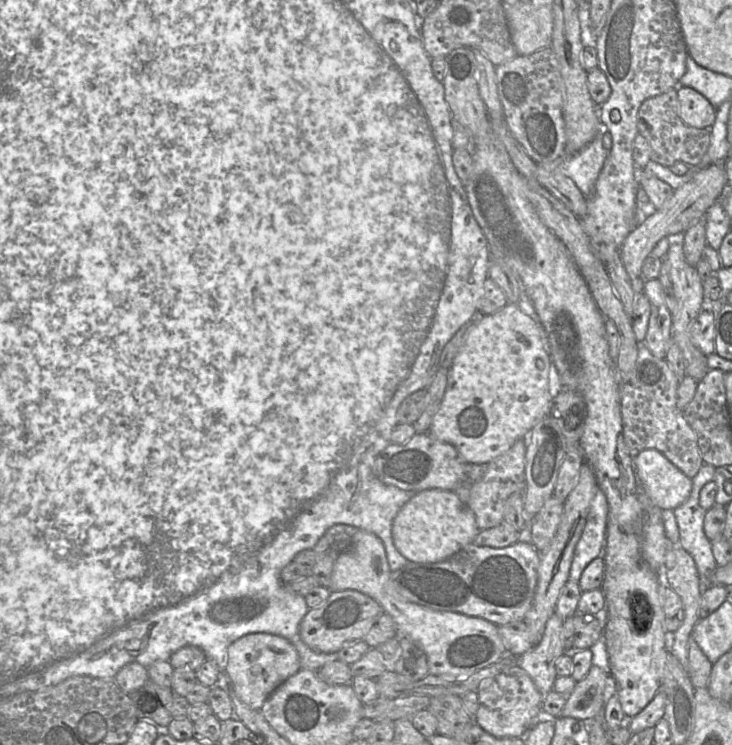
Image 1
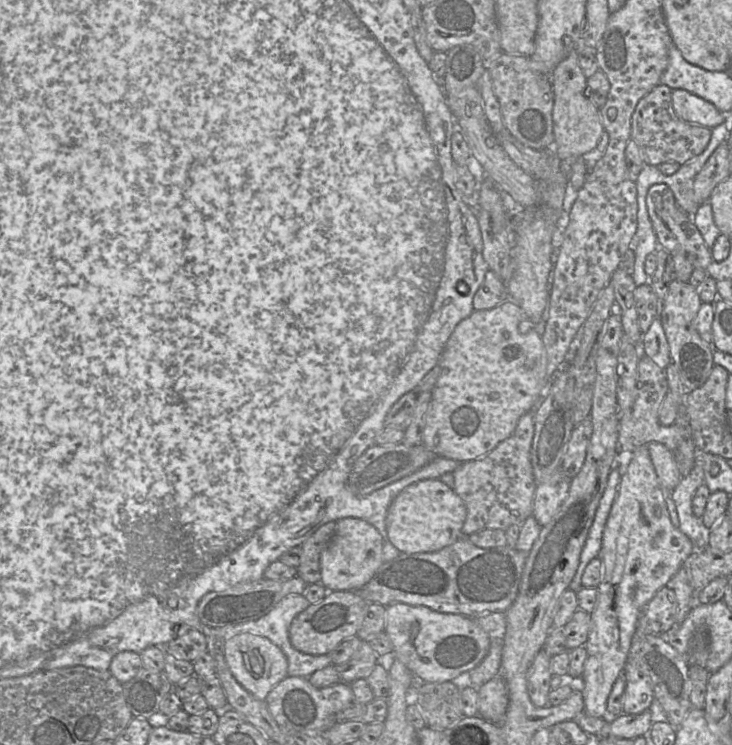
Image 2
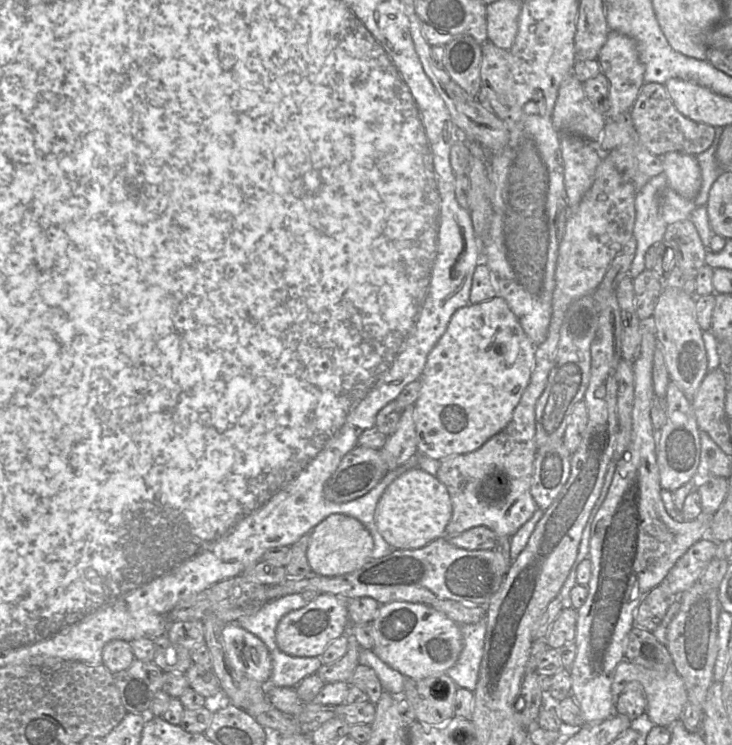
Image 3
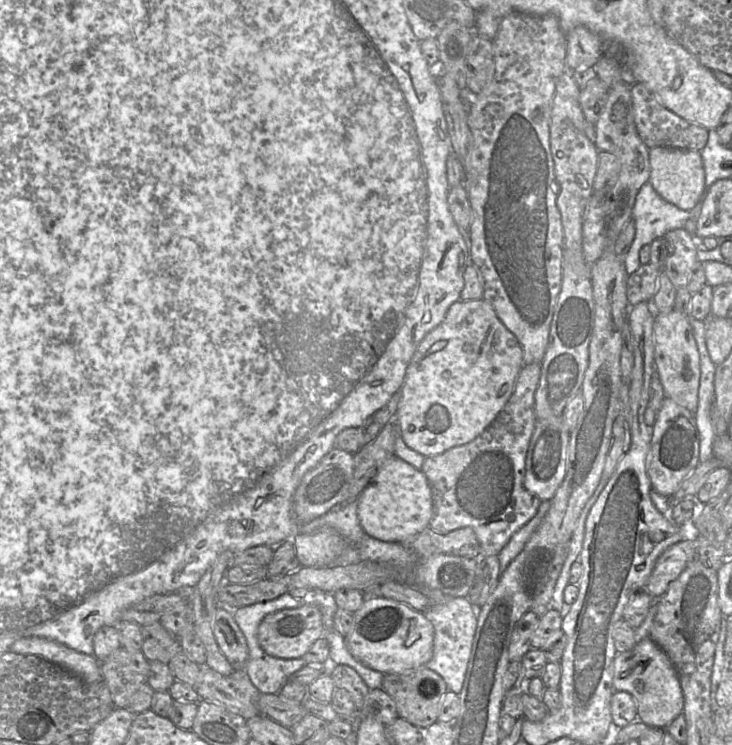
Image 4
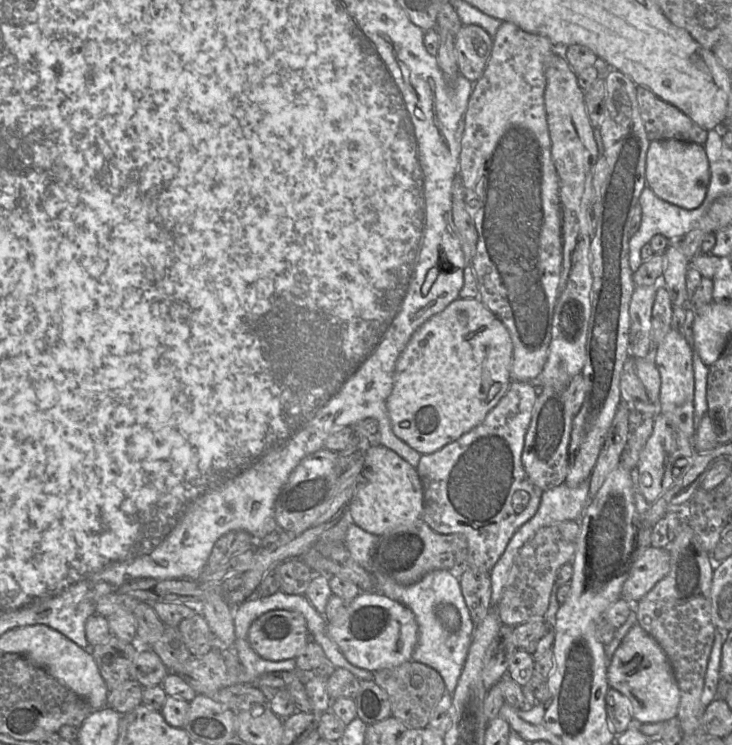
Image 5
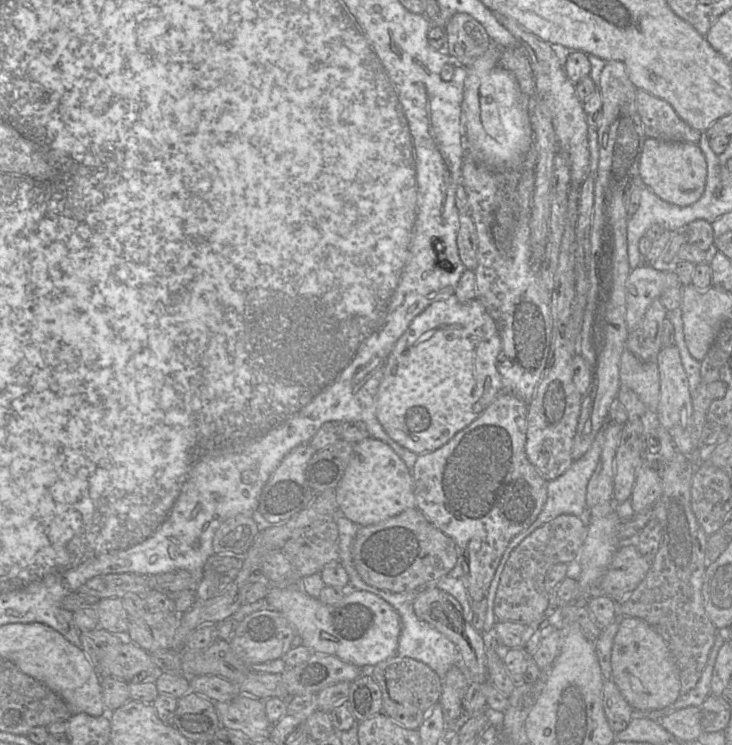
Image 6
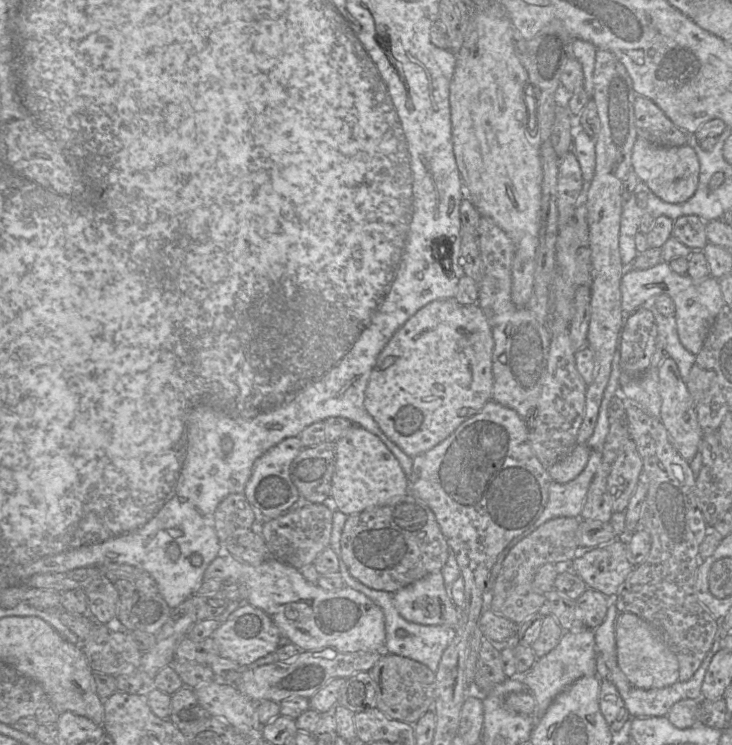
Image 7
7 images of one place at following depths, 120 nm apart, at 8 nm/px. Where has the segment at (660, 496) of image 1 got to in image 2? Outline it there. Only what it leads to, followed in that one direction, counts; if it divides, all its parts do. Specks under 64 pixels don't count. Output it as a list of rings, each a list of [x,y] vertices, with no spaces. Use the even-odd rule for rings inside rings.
[[[653,441],[647,444],[658,482],[662,489],[670,493],[683,478],[673,453],[663,444]]]

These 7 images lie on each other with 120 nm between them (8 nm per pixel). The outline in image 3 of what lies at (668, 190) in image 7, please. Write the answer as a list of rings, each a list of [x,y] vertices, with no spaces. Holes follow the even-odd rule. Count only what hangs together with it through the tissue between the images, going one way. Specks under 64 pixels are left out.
[[[680,152],[661,155],[668,185],[680,196],[695,199],[702,186],[701,169],[696,156]]]

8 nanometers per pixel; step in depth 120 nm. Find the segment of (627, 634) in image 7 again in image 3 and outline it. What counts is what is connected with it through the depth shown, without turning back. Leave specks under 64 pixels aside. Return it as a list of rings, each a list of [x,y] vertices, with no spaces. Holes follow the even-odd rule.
[[[624,659],[615,670],[611,687],[614,698],[617,698],[633,681],[639,682],[644,689],[647,699],[646,716],[652,725],[671,727],[674,722],[680,719],[688,703],[688,696],[684,681],[677,671],[659,672]]]

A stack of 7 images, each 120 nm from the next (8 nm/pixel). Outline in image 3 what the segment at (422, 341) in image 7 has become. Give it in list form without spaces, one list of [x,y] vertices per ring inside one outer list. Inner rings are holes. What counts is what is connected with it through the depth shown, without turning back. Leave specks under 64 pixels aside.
[[[496,296],[459,308],[430,352],[420,378],[421,390],[413,405],[418,453],[441,461],[452,455],[479,449],[504,429],[529,384],[536,349],[537,345],[525,333],[505,299]]]

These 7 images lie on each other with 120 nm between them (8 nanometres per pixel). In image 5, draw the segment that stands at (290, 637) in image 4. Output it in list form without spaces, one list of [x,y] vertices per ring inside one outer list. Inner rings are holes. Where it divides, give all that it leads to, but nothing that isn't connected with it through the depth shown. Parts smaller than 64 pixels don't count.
[[[270,610],[252,622],[248,640],[262,658],[279,661],[295,658],[309,642],[310,634],[301,613]]]

